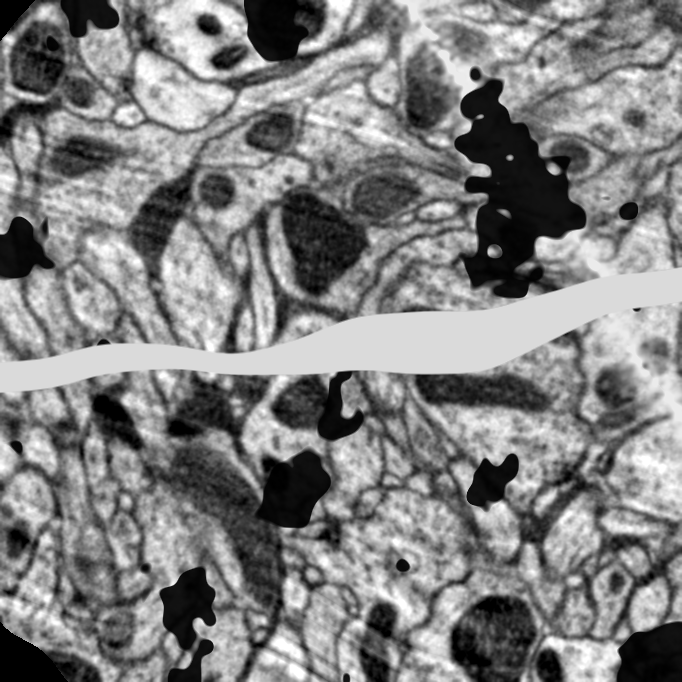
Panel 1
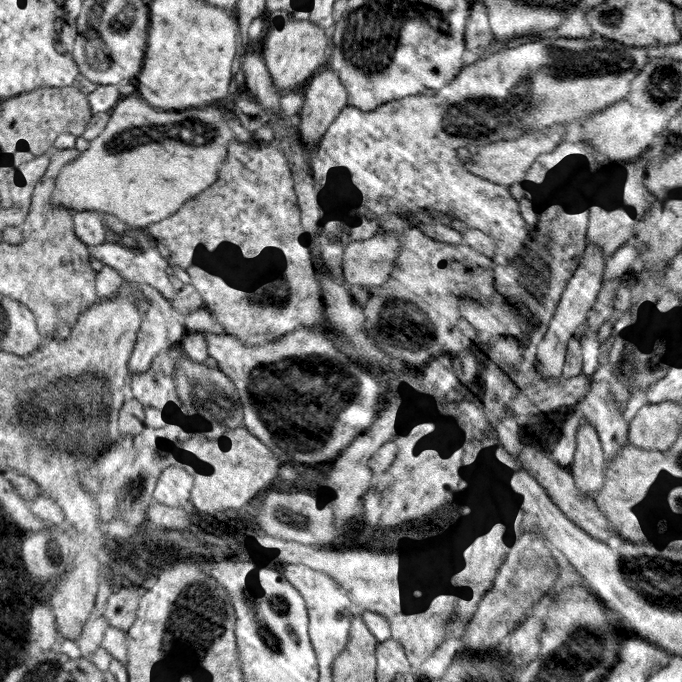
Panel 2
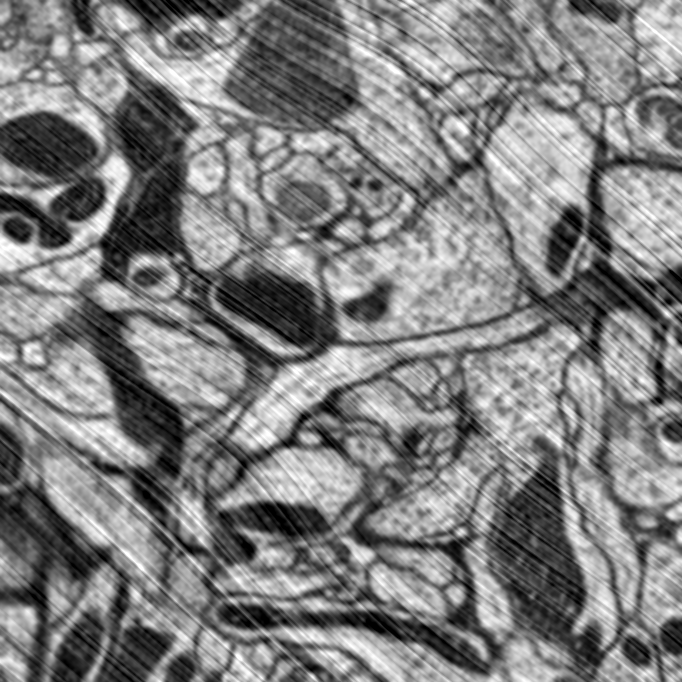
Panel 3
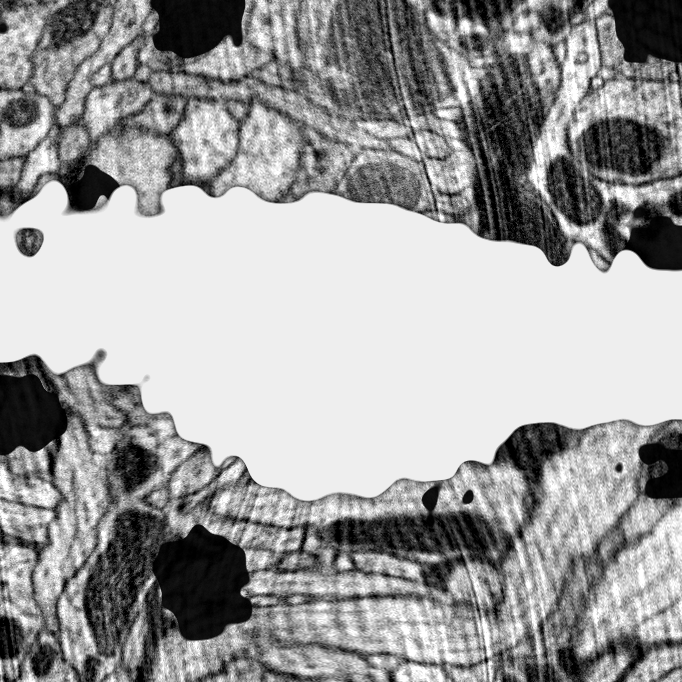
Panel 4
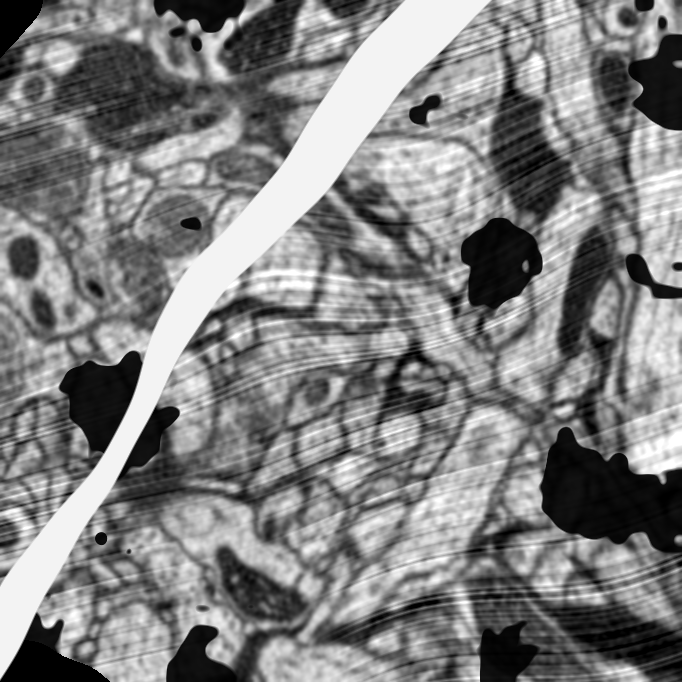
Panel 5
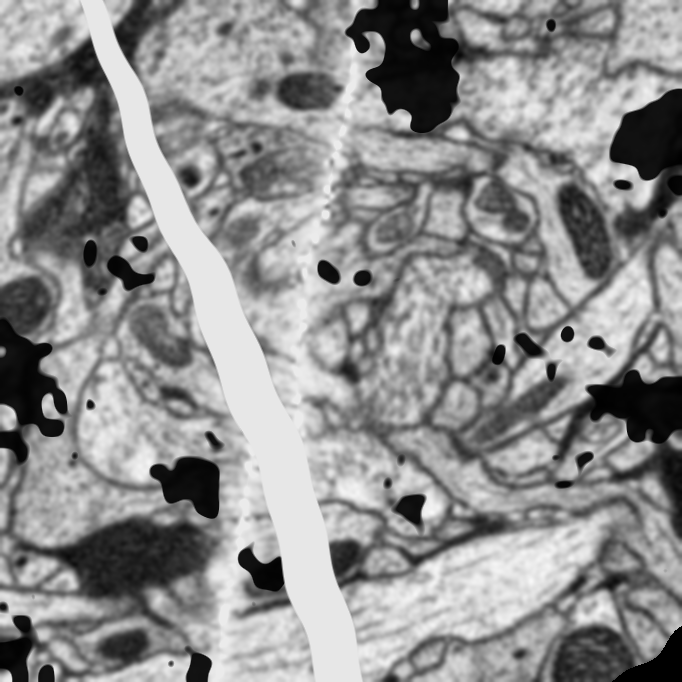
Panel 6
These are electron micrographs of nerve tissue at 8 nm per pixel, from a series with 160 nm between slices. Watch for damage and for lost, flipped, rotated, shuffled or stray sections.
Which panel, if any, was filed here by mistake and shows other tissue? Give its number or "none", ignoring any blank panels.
none

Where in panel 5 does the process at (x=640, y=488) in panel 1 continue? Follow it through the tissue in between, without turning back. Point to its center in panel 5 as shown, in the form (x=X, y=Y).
(x=135, y=661)

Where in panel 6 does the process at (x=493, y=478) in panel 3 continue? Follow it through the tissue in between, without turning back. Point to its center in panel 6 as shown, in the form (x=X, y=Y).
(x=546, y=304)

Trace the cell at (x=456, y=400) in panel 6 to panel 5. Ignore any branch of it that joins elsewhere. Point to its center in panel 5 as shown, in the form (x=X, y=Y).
(x=447, y=415)

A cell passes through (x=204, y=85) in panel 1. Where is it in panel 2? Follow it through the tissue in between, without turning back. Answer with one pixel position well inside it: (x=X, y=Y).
(x=329, y=607)

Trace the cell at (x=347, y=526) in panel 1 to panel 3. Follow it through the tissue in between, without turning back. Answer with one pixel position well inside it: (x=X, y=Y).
(x=510, y=397)

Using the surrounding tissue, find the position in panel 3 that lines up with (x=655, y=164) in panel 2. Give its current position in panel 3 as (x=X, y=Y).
(x=465, y=654)

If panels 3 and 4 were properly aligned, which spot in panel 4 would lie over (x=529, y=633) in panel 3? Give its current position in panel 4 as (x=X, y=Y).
(x=122, y=634)

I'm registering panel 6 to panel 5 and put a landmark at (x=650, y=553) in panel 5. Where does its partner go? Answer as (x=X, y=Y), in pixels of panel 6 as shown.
(x=605, y=545)

